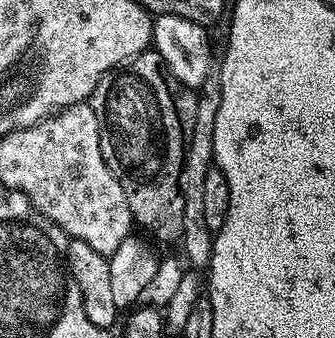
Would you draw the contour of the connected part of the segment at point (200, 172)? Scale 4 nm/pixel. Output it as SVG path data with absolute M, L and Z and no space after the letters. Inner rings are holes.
M210 74L199 89L200 99L195 110L195 130L189 139L189 146L185 150L185 164L179 174L179 190L183 194L183 230L179 241L180 247L185 247L184 259L189 259L188 267L208 269L209 259L213 253L214 233L209 231L207 218L203 218L203 185L207 183L209 169L213 162L213 130L215 128L215 114L219 112L221 101L221 81L216 75Z

